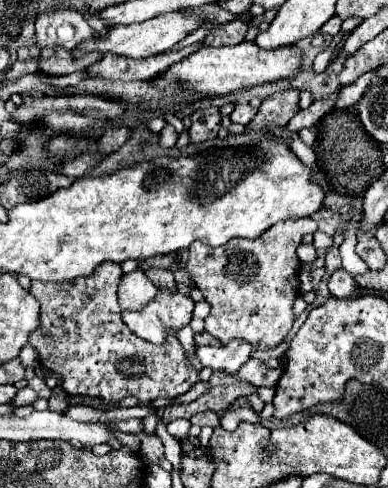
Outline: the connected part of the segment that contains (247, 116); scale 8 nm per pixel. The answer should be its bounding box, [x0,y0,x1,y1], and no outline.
[231,105,257,125]

